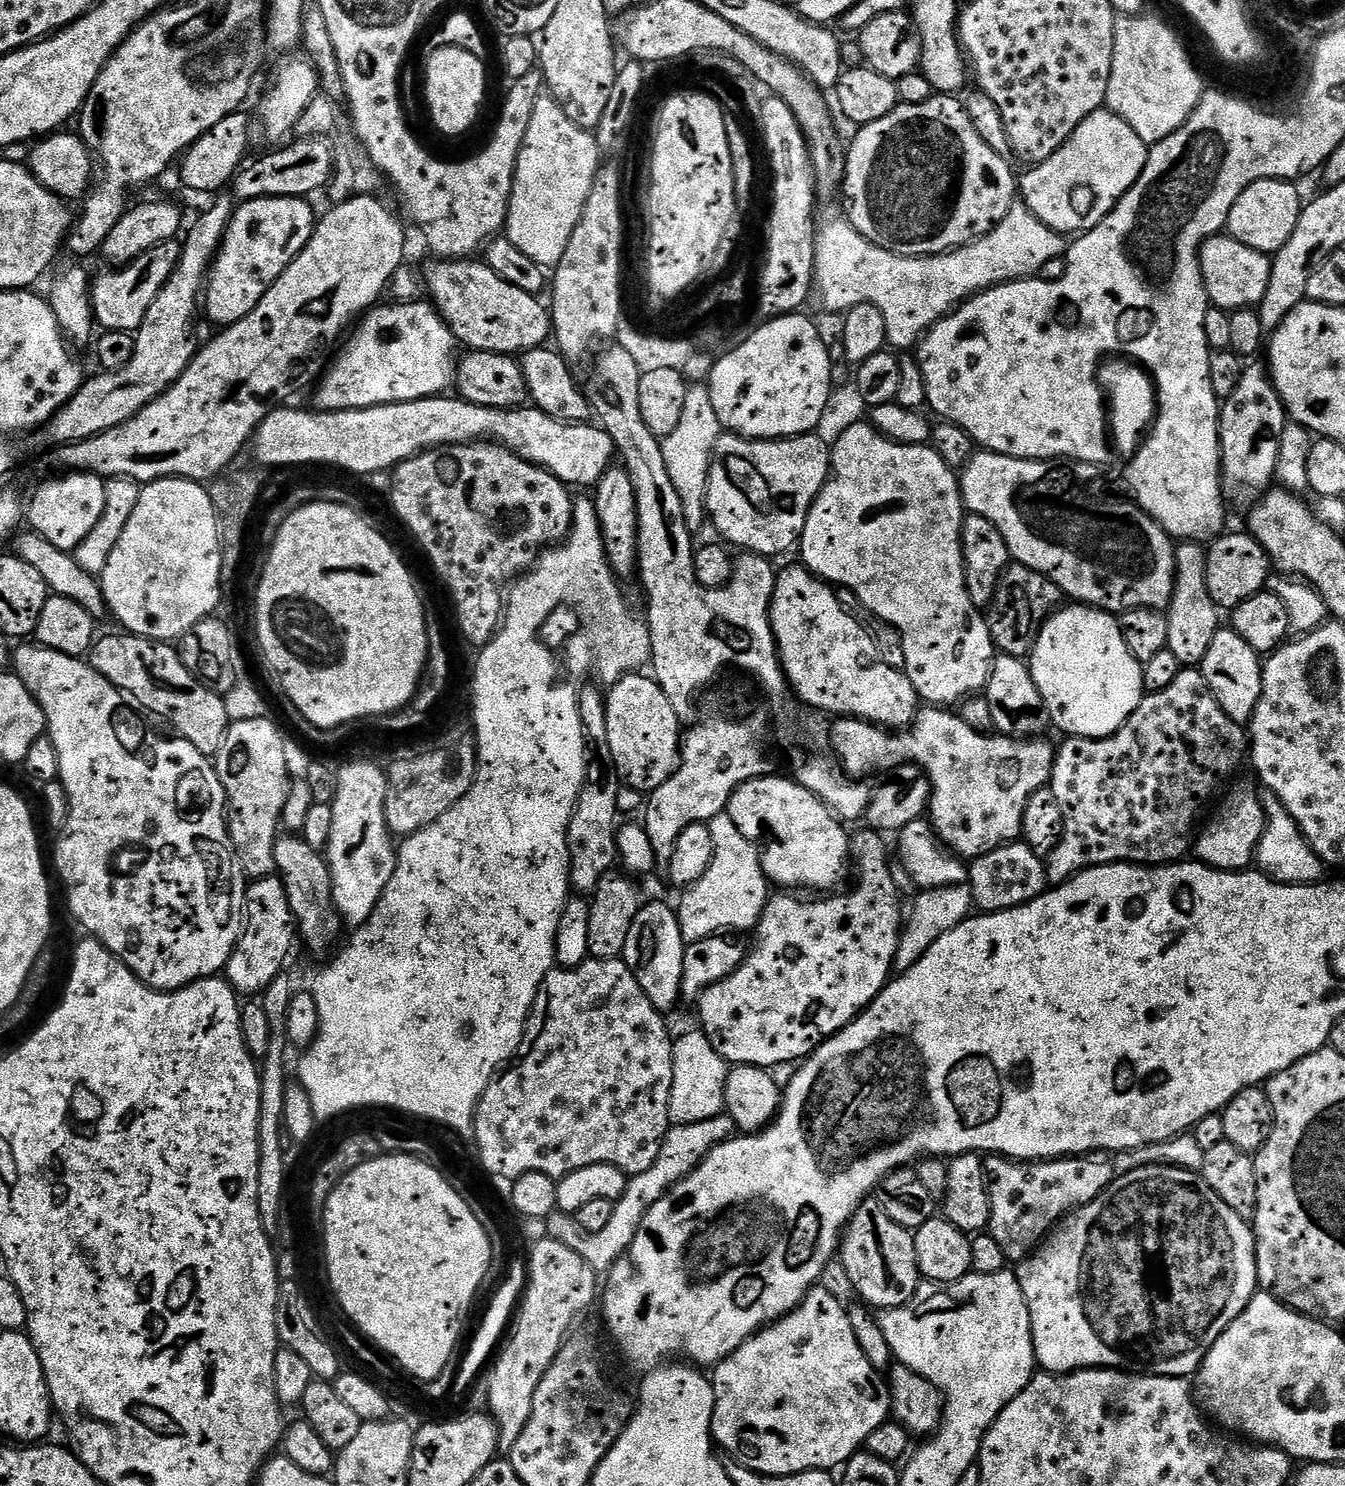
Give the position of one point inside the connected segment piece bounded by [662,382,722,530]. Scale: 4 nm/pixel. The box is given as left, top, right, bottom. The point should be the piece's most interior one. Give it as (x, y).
(688, 452)

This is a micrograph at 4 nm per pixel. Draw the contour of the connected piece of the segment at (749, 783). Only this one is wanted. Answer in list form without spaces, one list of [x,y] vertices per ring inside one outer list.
[[[765,774],[754,780],[745,780],[742,786],[734,790],[726,809],[726,815],[732,819],[734,826],[746,834],[746,838],[755,842],[761,853],[760,861],[764,867],[764,875],[773,885],[784,890],[804,890],[813,888],[813,893],[828,894],[839,889],[844,875],[850,872],[850,857],[854,852],[854,844],[850,839],[843,823],[831,808],[827,808],[822,801],[810,790],[806,790],[795,779],[783,780],[780,776]]]

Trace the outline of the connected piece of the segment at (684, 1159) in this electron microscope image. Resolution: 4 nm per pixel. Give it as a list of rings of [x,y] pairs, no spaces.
[[[726,1114],[709,1118],[704,1122],[671,1125],[662,1142],[662,1150],[658,1150],[658,1158],[654,1158],[650,1170],[642,1170],[642,1174],[629,1179],[622,1198],[615,1201],[614,1214],[610,1216],[609,1224],[605,1229],[584,1235],[573,1213],[556,1209],[544,1221],[545,1237],[560,1242],[569,1247],[570,1250],[580,1254],[586,1262],[590,1263],[591,1268],[596,1273],[606,1274],[610,1272],[618,1257],[621,1257],[629,1248],[630,1242],[634,1240],[634,1235],[637,1234],[642,1220],[652,1205],[660,1201],[664,1193],[678,1181],[685,1180],[719,1144],[725,1144],[727,1140],[737,1135],[737,1132],[734,1118],[730,1118]]]

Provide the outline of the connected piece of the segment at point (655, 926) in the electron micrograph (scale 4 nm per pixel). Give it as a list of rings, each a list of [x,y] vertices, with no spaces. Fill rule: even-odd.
[[[656,900],[653,904],[645,903],[640,913],[634,918],[634,926],[630,926],[630,935],[626,938],[623,960],[626,966],[638,978],[638,986],[646,990],[646,998],[662,1014],[681,1003],[682,970],[684,969],[684,950],[686,941],[680,929],[680,917],[668,904]]]

